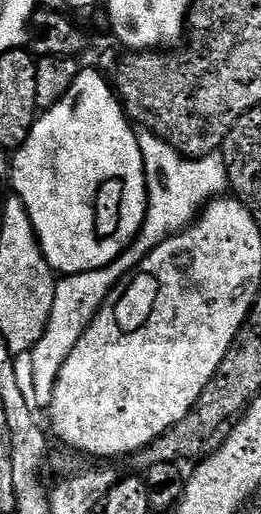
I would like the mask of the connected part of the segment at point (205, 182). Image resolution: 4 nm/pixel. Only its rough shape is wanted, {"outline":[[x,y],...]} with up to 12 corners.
{"outline":[[137,136],[146,219],[99,270],[57,279],[52,316],[28,355],[35,407],[112,288],[227,193],[221,153],[185,158]]}

